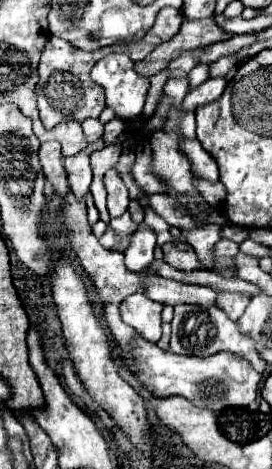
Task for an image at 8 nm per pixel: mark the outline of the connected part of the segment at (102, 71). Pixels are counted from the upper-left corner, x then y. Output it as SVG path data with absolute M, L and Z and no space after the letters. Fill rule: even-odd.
M126 54L104 56L92 68L90 78L106 88L106 104L116 112L116 118L128 122L142 114L150 82L136 74L134 62Z

